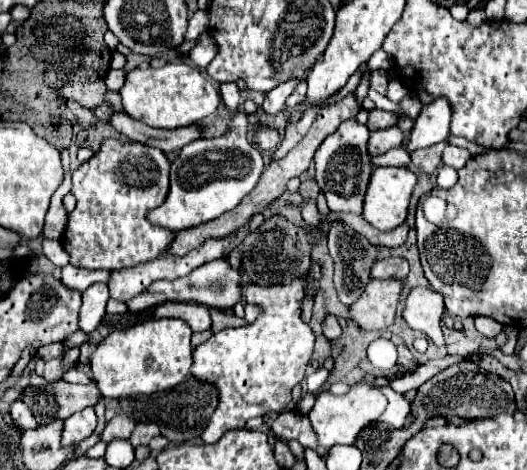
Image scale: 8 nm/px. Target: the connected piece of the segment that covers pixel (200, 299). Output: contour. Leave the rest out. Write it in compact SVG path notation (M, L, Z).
M220 258L220 260L212 260L212 262L206 262L206 264L198 266L196 270L192 270L188 276L184 276L180 280L172 280L172 282L158 280L154 284L150 284L148 290L134 296L126 304L132 312L142 312L142 310L158 306L162 302L196 302L196 304L204 304L208 308L230 310L238 302L242 302L242 276L236 268L232 268L228 264L228 260Z

